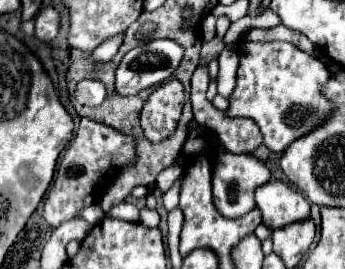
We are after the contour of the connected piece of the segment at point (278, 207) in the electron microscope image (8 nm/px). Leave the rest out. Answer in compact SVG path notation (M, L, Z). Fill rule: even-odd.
M268 180L264 186L258 186L254 192L254 200L256 200L256 208L260 208L260 212L262 212L262 222L272 230L310 216L308 200L298 190L294 190L292 186L288 186L282 180Z

